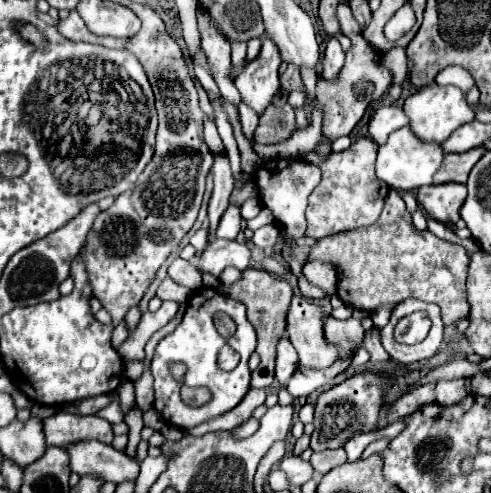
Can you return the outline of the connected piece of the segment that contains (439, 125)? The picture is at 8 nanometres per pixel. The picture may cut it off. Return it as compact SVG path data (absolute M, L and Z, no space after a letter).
M438 84L424 86L416 94L406 98L404 112L410 118L412 132L426 142L444 142L456 128L474 120L474 110L466 102L466 94L460 92L460 88L456 86L438 86Z

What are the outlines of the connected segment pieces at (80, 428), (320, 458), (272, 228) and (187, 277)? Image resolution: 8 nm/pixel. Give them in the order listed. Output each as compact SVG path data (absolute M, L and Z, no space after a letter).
M58 412L44 418L44 434L48 446L68 446L76 440L100 440L110 444L114 438L112 426L104 418L68 412Z
M343 447L314 452L312 458L310 458L310 464L312 464L312 468L318 472L318 476L326 474L326 472L332 470L334 466L344 464L345 462L347 462L347 455Z
M266 224L254 232L252 242L260 248L274 248L278 236L280 236L280 228L276 224Z
M176 258L170 266L168 266L168 276L176 282L182 284L190 290L198 290L202 286L202 276L196 272L192 262L186 262L182 258Z

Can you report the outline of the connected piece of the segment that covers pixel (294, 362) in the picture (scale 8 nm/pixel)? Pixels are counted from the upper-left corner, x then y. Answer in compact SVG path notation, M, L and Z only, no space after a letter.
M284 336L278 344L278 356L276 356L276 378L280 382L280 388L284 388L292 376L292 372L296 372L298 368L298 356L294 346L290 344L290 340Z

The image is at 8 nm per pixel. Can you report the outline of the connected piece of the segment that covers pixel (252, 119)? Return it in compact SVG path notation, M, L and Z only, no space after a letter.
M240 102L238 110L240 110L240 120L242 120L242 130L244 130L246 138L252 140L252 132L258 126L258 114L252 112L252 108L248 108L248 104L244 104L244 102Z

